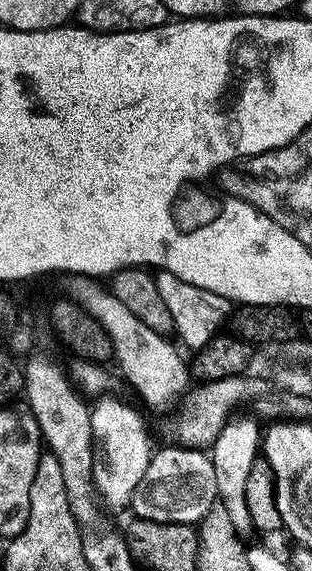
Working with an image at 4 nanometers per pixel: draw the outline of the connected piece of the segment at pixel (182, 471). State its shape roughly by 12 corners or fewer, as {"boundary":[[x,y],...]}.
{"boundary":[[155,451],[133,515],[201,525],[219,503],[213,459]]}

